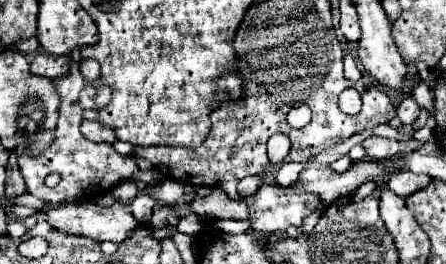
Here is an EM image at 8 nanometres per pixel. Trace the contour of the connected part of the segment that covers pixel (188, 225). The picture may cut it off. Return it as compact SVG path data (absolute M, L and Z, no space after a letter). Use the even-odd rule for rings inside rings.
M191 213L191 215L179 219L176 229L187 235L197 235L197 233L203 229L203 221L201 221L199 215L193 215L193 213Z

